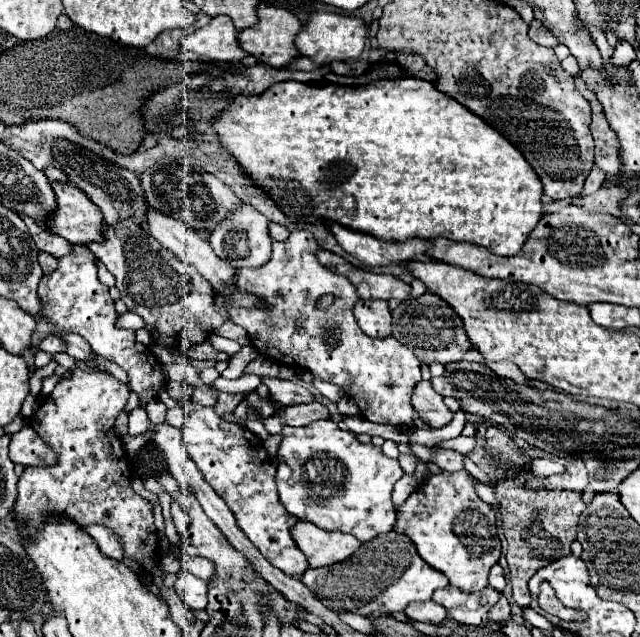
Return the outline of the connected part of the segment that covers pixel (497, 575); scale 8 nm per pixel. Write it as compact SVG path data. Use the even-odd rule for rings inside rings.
M494 564L494 566L492 566L492 570L490 570L490 578L488 578L488 584L494 586L496 590L500 590L500 592L504 590L506 580L504 580L504 570L502 570L500 564Z

